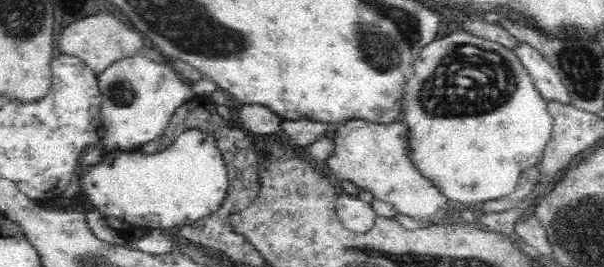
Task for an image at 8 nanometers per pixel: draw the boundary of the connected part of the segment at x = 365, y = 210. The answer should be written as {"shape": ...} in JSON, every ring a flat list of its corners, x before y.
{"shape":[[340,190,335,208,344,227,361,234,373,229,378,216,372,208,372,203,361,200,358,195]]}

